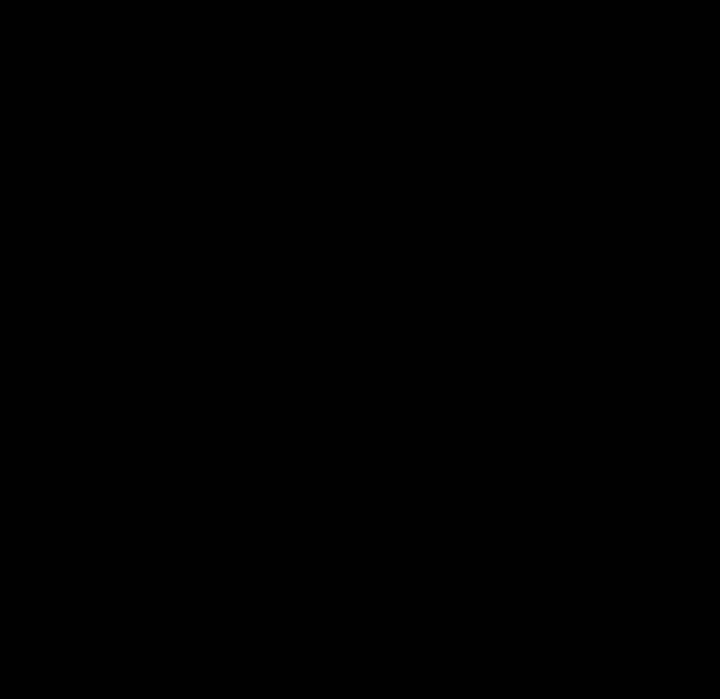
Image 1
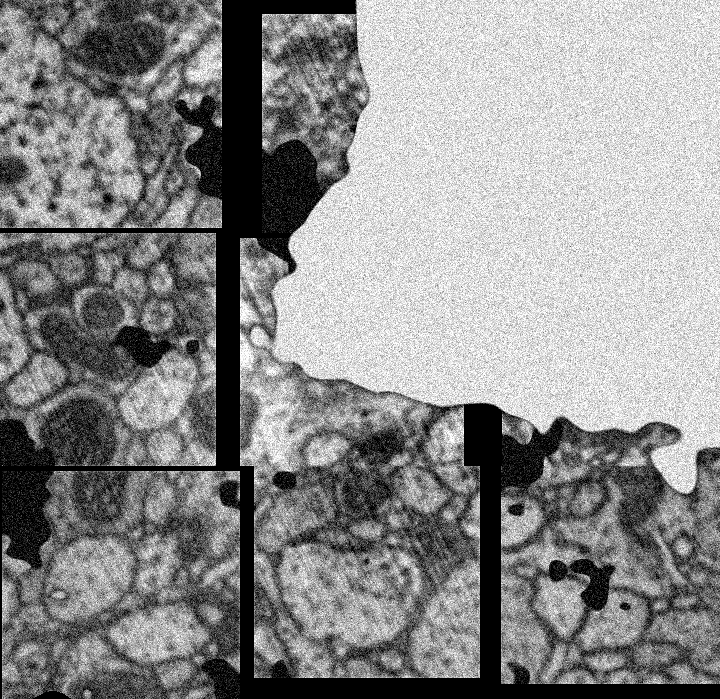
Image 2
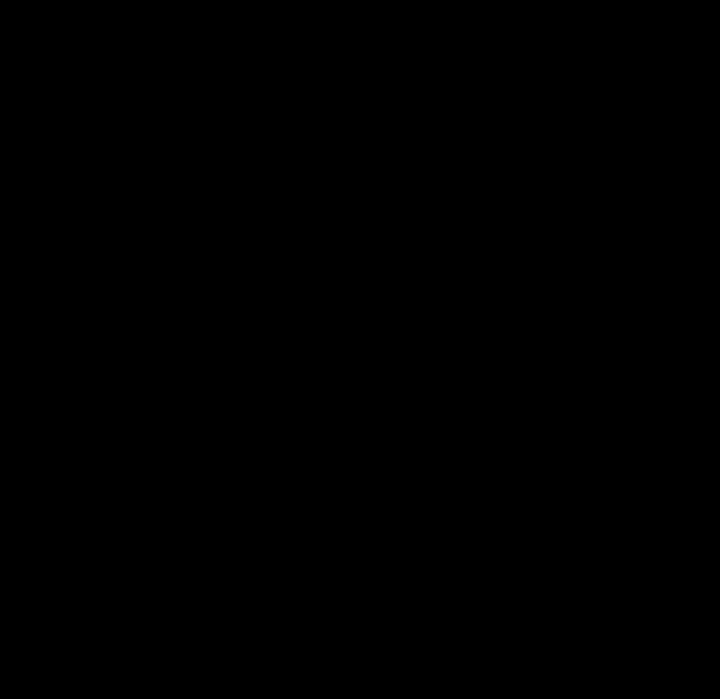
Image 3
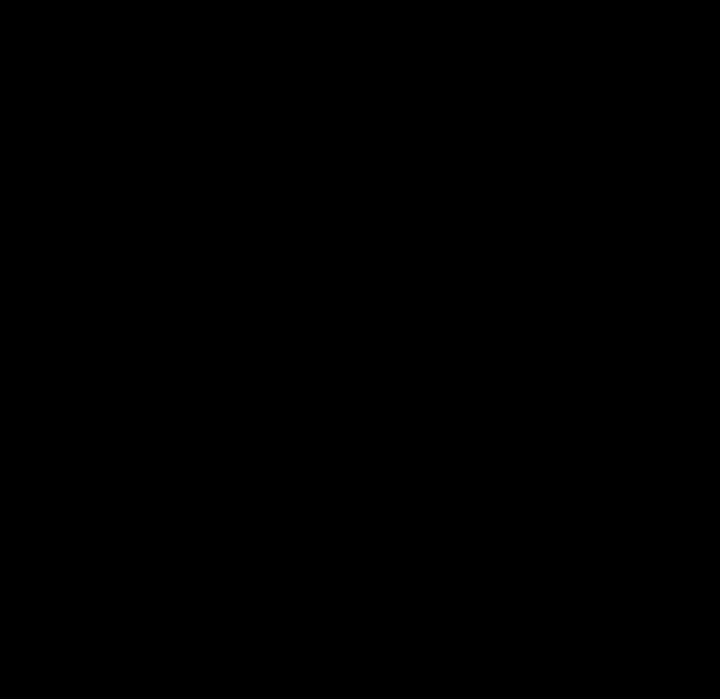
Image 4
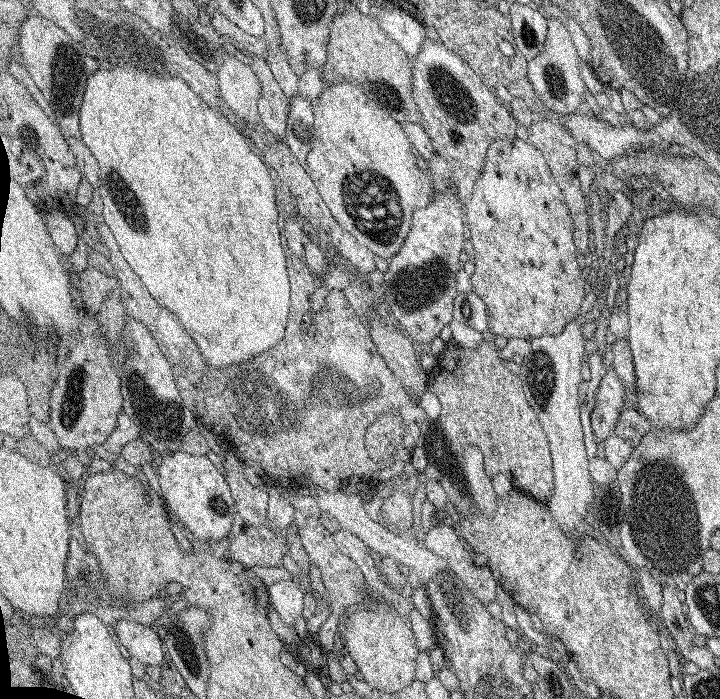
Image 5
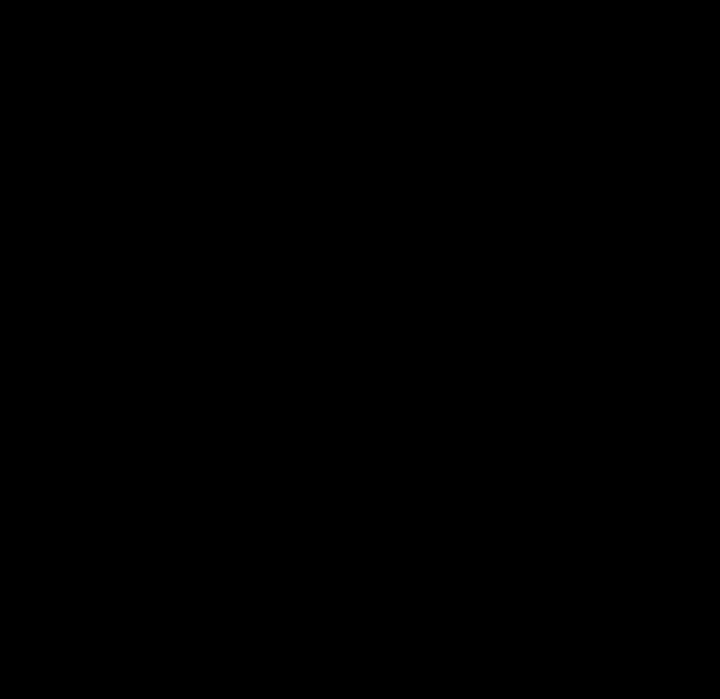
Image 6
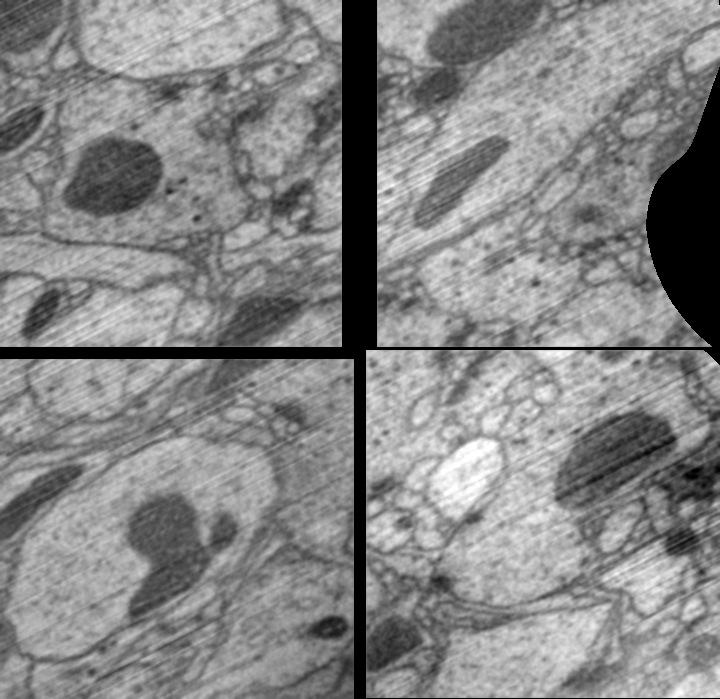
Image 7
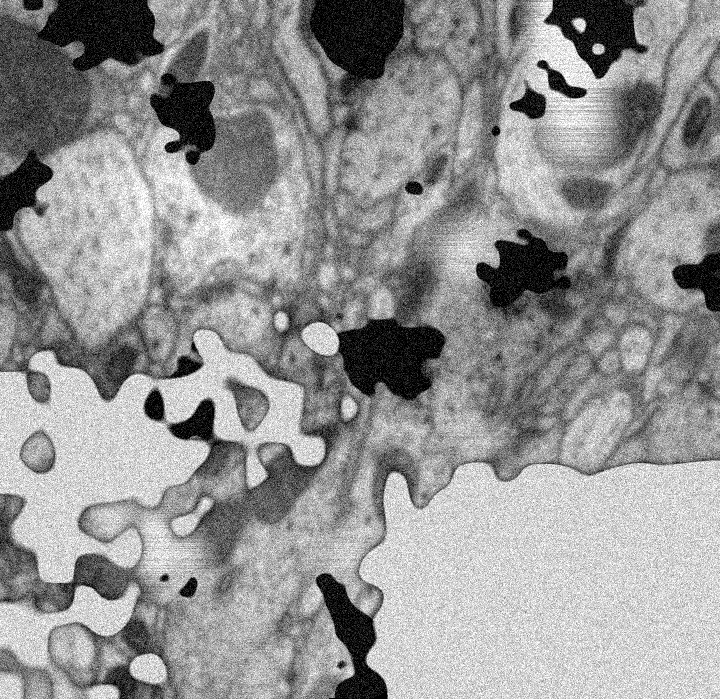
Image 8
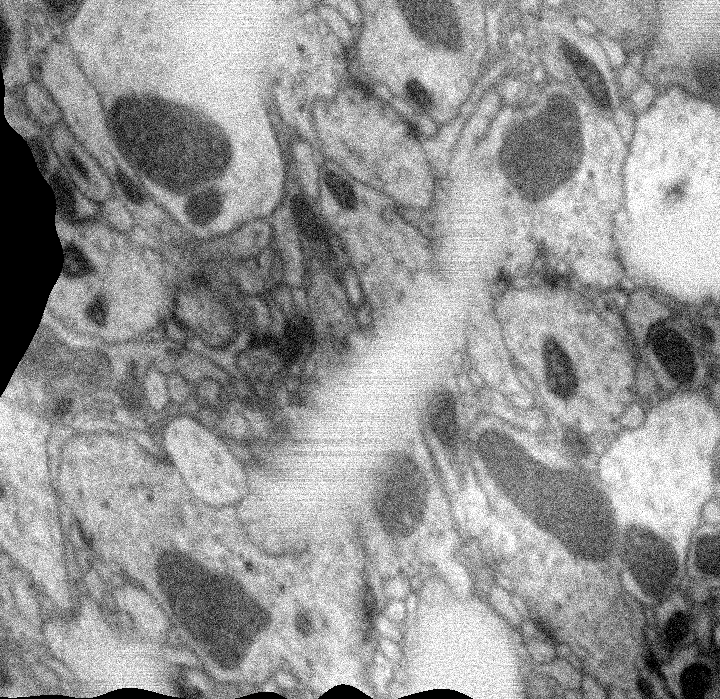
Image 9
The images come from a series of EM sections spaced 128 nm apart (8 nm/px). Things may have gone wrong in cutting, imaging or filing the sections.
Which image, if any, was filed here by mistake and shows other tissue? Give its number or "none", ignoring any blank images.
2

